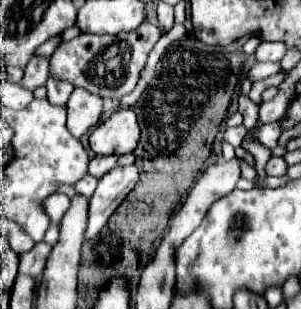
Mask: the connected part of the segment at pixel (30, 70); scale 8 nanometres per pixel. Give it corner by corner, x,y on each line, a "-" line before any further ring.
31,58
19,84
23,88
27,88
27,90
35,90
39,86
45,86
45,82
49,78
47,70
49,70
49,60
45,60
45,58

